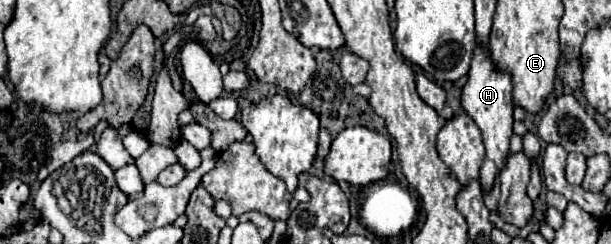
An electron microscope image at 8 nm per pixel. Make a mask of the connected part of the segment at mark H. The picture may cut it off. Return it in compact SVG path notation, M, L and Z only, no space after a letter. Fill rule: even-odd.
M479 46L475 48L471 70L469 70L469 80L463 86L461 106L483 132L487 156L481 166L479 182L481 182L481 190L489 192L495 184L495 178L505 168L505 162L509 158L509 138L513 134L513 100L511 100L511 76L495 68L485 48L479 48Z

